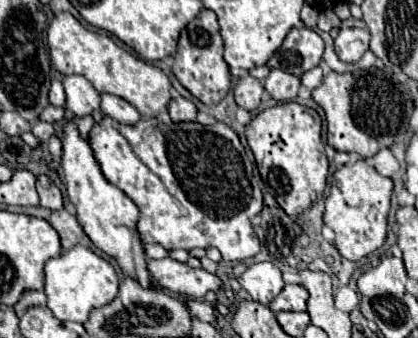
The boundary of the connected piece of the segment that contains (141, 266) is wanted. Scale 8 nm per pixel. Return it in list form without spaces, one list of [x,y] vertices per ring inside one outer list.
[[[75,119],[65,121],[61,141],[63,141],[61,165],[65,169],[65,187],[67,187],[67,195],[69,195],[71,203],[77,209],[77,219],[79,219],[81,227],[85,229],[85,233],[89,235],[89,239],[93,241],[95,247],[99,247],[101,251],[105,251],[107,255],[117,259],[117,263],[121,265],[125,275],[137,279],[143,287],[151,287],[153,281],[151,281],[151,275],[145,265],[147,259],[141,249],[141,239],[135,231],[135,223],[139,217],[137,205],[121,189],[117,189],[113,183],[109,183],[105,179],[105,175],[95,159],[95,153],[91,149],[91,143],[89,143],[89,139],[79,135]]]

